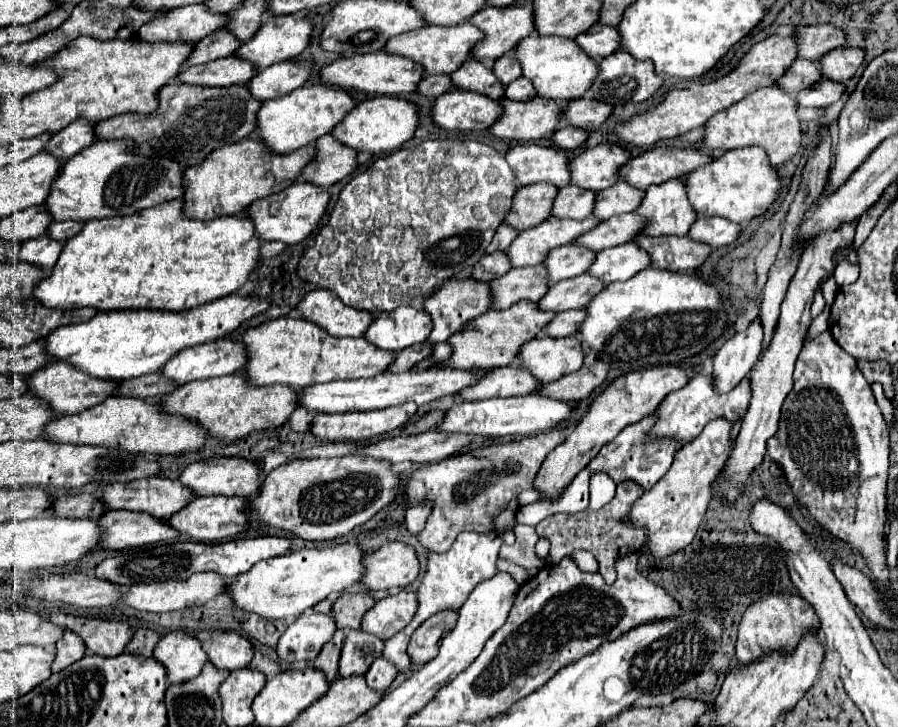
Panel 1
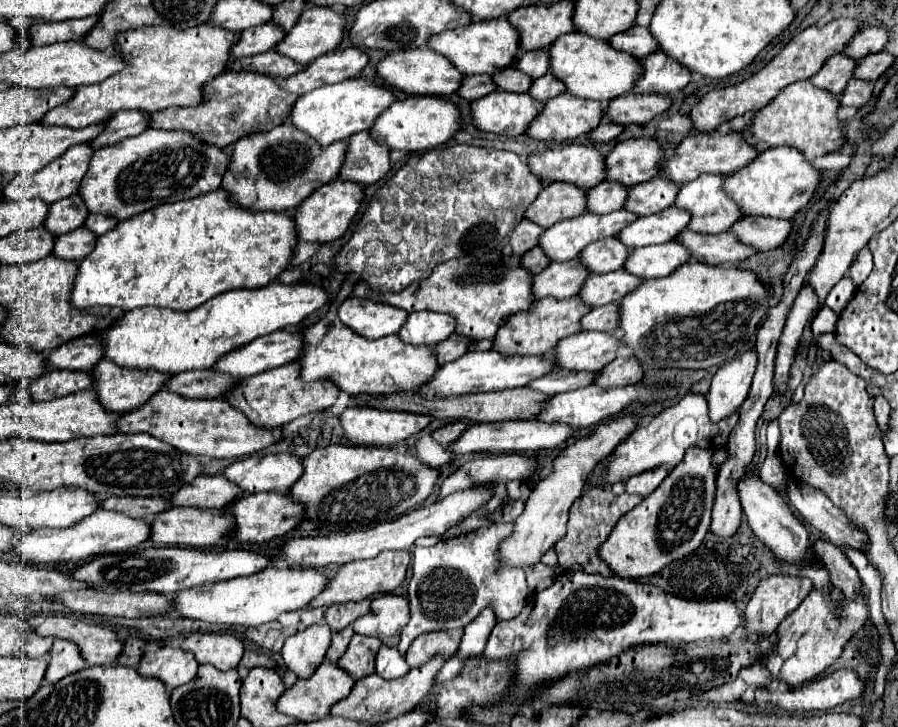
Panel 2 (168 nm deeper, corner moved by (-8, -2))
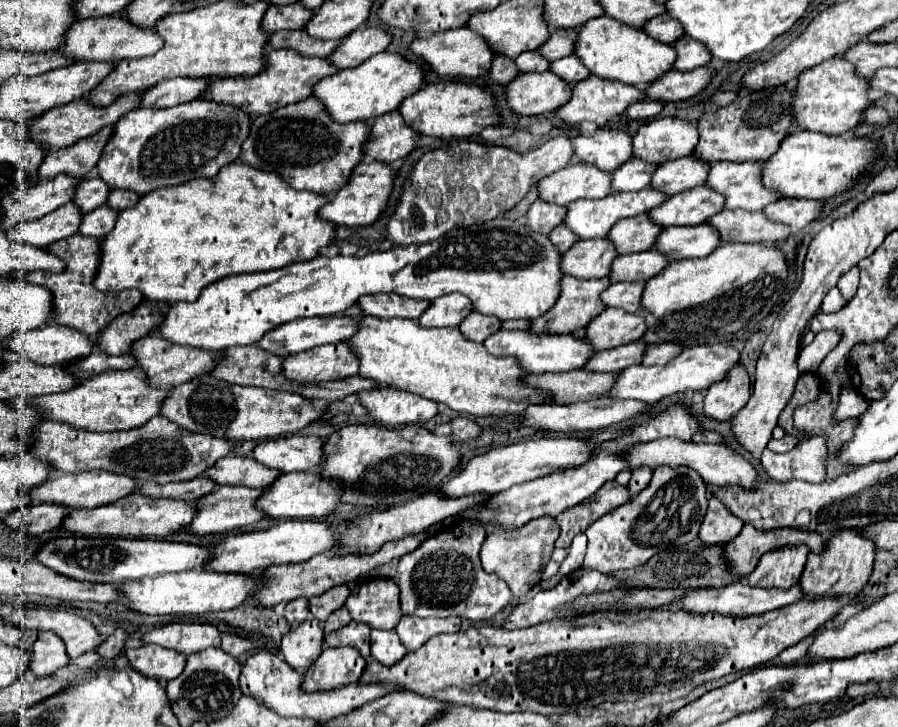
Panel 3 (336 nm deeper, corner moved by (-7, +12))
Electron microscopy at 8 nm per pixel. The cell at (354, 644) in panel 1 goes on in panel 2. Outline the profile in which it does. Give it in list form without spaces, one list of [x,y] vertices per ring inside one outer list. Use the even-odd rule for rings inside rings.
[[[354,635],[346,653],[340,657],[338,665],[350,673],[352,679],[362,679],[374,673],[374,659],[380,649],[380,639]]]

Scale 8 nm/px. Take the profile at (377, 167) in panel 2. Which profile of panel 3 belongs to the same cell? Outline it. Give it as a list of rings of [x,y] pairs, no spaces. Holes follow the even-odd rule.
[[[391,111],[373,121],[373,133],[365,145],[363,161],[393,163],[407,157],[417,147],[421,135],[411,129],[399,115],[401,113]]]

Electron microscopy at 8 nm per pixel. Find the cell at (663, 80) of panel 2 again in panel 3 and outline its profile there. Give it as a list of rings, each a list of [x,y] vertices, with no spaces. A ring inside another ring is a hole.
[[[681,37],[677,43],[675,43],[675,49],[677,49],[677,61],[675,61],[675,69],[679,71],[693,71],[695,67],[701,67],[701,65],[707,65],[711,61],[711,53],[709,49],[693,39],[693,37]]]

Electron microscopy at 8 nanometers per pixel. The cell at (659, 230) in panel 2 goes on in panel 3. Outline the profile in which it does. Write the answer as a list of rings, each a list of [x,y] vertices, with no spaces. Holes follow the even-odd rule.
[[[701,185],[691,191],[683,191],[679,195],[669,197],[663,205],[655,207],[649,215],[661,225],[699,225],[709,221],[715,213],[719,213],[725,205],[725,197],[715,193],[711,187]]]

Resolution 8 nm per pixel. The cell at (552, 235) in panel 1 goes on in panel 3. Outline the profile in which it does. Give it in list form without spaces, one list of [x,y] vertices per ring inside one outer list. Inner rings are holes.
[[[647,187],[643,191],[637,191],[637,193],[611,193],[603,199],[579,199],[575,203],[569,205],[569,211],[567,211],[567,227],[573,229],[573,233],[579,237],[579,239],[593,239],[593,237],[607,237],[607,233],[611,231],[611,227],[619,221],[619,219],[625,219],[625,217],[635,217],[639,213],[649,213],[651,209],[659,207],[663,201],[667,201],[669,197],[653,187]]]

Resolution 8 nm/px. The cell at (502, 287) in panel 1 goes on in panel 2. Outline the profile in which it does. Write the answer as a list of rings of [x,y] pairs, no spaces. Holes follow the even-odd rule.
[[[578,259],[564,263],[550,263],[544,271],[540,271],[532,281],[532,293],[536,299],[556,297],[568,299],[580,291],[580,283],[588,277],[588,271],[580,265]]]

